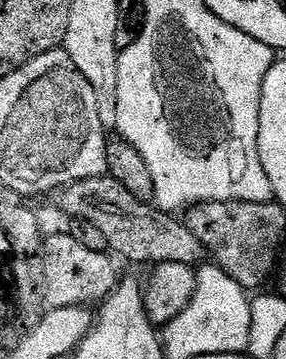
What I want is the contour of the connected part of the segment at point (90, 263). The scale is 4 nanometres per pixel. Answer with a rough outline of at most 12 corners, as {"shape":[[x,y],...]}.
{"shape":[[69,233],[44,243],[44,296],[53,309],[89,308],[120,274],[106,251]]}

